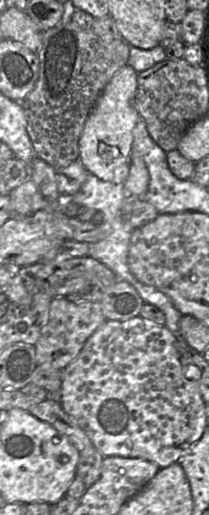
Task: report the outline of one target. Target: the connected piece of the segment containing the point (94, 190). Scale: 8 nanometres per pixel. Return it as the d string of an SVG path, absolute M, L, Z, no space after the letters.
M124 164L117 168L116 176L110 182L102 181L95 175L88 173L80 190L70 199L75 205L94 210L101 216L97 224L102 232L102 239L95 243L89 243L88 256L106 265L115 274L117 281L122 280L133 285L136 282L141 284L128 266L128 250L134 229L124 224L120 217L120 208L127 195L124 190L124 182L129 174L129 169L130 164Z

